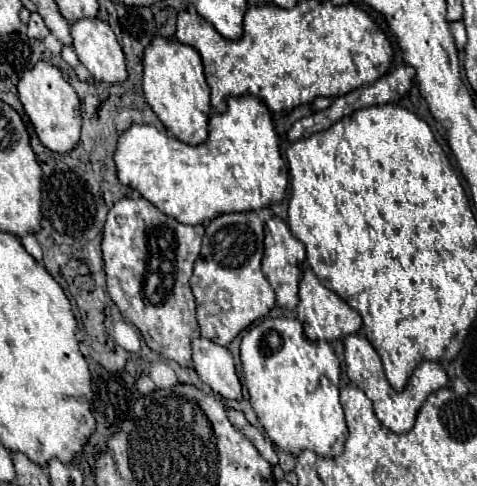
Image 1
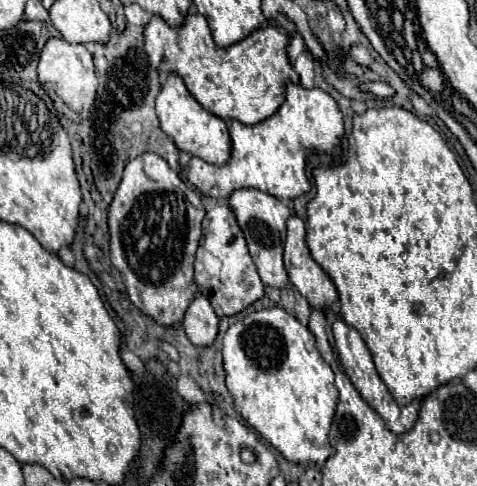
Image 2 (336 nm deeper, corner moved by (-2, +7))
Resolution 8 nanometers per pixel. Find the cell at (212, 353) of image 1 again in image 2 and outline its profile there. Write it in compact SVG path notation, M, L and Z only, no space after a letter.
M202 293L194 295L182 319L182 327L188 339L198 347L210 345L218 335L218 315L214 313L210 301Z

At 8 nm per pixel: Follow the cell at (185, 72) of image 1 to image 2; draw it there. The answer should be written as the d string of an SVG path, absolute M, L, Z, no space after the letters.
M168 75L160 95L156 97L156 113L160 119L160 127L162 131L174 141L174 145L180 151L186 151L194 157L204 159L206 163L214 163L214 165L226 165L230 151L232 151L232 141L230 141L230 133L228 133L228 125L208 113L186 89L184 81L178 75Z

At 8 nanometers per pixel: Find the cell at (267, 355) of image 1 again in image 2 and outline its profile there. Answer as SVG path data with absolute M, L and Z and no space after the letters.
M270 307L270 309L262 309L262 311L256 311L256 313L250 313L246 315L242 321L230 325L230 329L226 331L224 335L224 345L222 345L222 357L224 357L224 371L226 371L226 387L234 399L234 409L246 419L246 423L250 427L254 427L274 449L278 449L288 461L292 463L318 463L322 465L332 453L334 449L330 447L328 443L328 429L330 429L330 421L334 417L334 411L336 411L336 403L338 403L338 389L334 385L334 373L330 369L330 365L322 359L320 351L316 349L316 341L314 341L314 335L310 333L308 327L304 327L294 315L290 315L286 309L282 307Z

